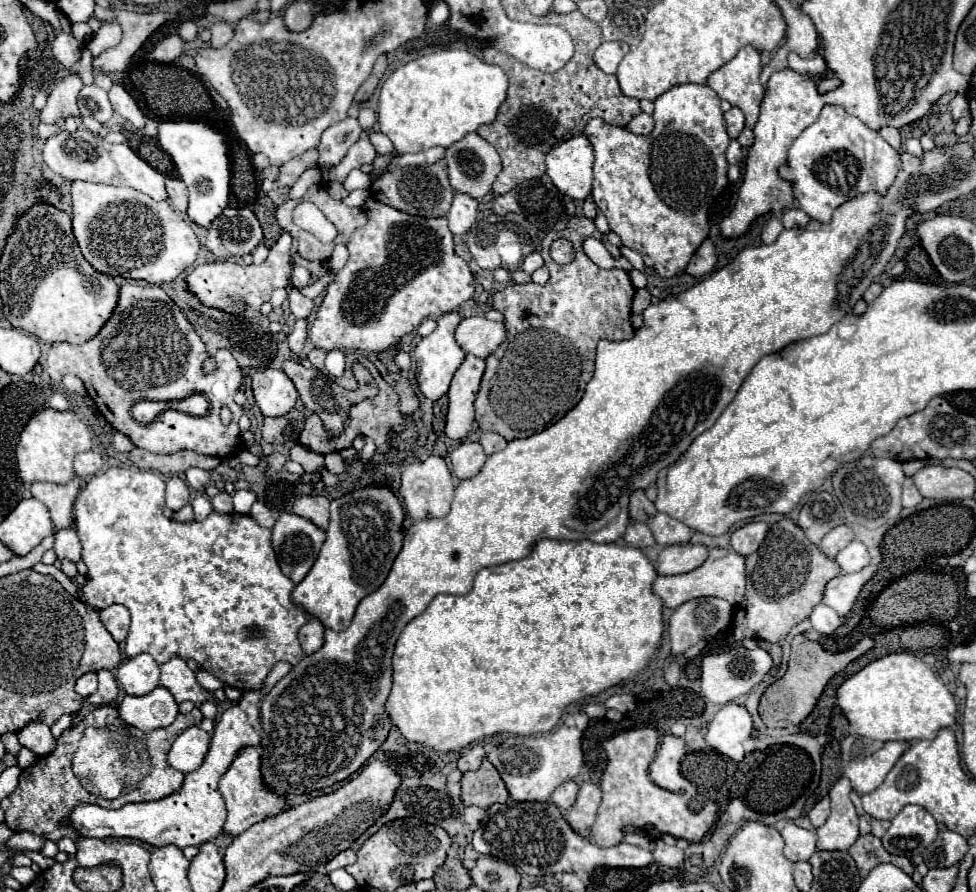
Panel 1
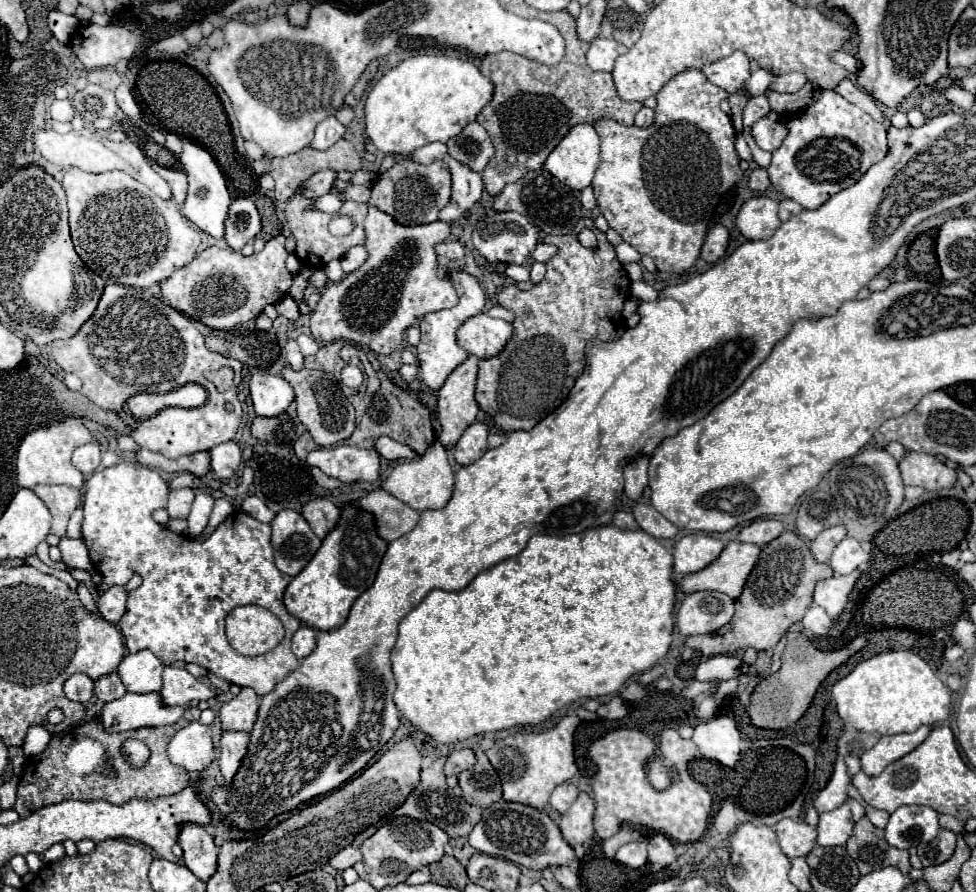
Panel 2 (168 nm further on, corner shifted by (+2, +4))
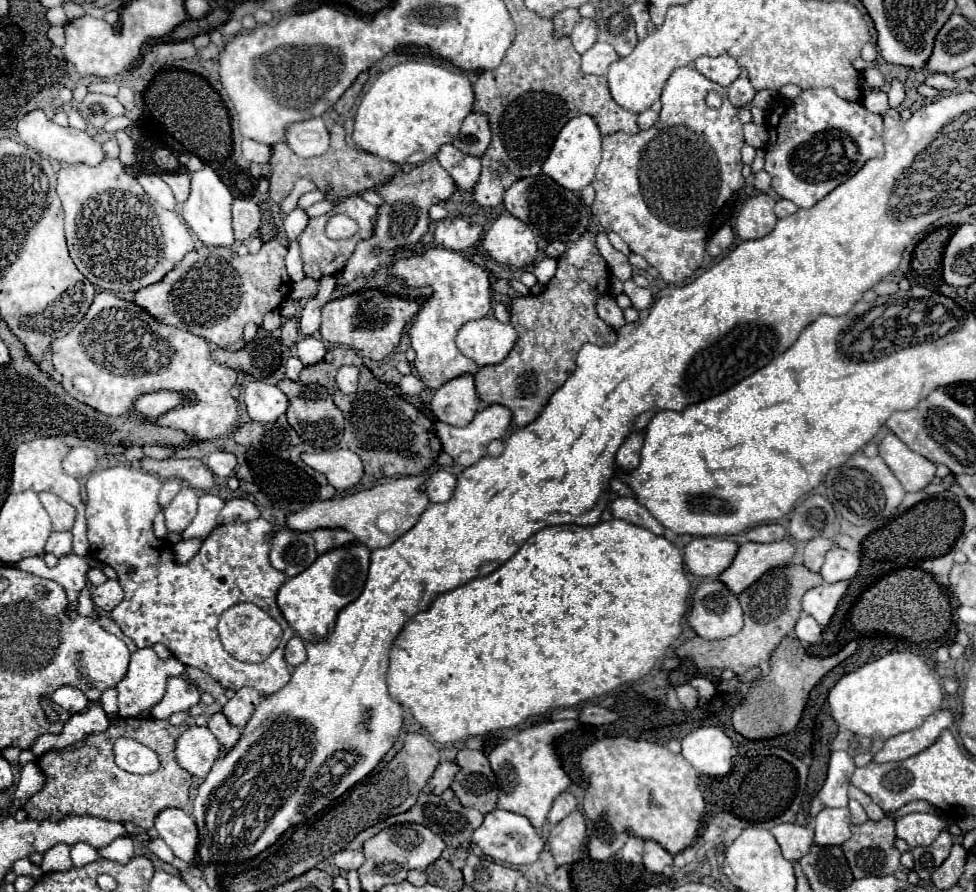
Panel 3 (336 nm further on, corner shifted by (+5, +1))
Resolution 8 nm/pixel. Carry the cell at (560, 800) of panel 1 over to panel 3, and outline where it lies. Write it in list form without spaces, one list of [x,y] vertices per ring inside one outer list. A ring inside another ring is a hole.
[[[562,792],[562,794],[554,800],[554,804],[552,804],[552,810],[550,810],[550,814],[548,814],[548,822],[550,822],[550,824],[556,824],[556,822],[564,820],[572,810],[576,810],[576,806],[578,806],[576,798],[574,798],[570,792]]]

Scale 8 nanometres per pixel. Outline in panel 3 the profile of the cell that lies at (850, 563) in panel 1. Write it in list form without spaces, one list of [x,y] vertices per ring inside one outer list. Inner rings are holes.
[[[832,548],[826,554],[826,562],[822,564],[820,576],[824,578],[826,584],[834,584],[840,580],[850,580],[856,576],[860,568],[860,558],[850,554],[848,550],[842,548]]]

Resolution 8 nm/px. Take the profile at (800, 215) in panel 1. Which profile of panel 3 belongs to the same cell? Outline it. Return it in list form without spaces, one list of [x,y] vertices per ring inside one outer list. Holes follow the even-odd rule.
[[[784,198],[776,200],[776,216],[778,216],[778,218],[786,218],[786,216],[794,214],[796,210],[798,210],[798,206],[796,206],[794,202],[790,202],[790,200],[784,200]]]

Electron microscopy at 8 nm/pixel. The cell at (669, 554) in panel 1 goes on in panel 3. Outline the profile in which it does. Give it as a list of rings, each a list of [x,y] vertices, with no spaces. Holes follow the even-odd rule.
[[[694,538],[684,548],[684,564],[686,568],[702,578],[718,578],[736,556],[738,544],[726,538]]]

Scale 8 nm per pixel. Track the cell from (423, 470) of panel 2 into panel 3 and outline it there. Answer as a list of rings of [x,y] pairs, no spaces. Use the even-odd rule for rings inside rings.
[[[446,470],[432,472],[430,480],[426,484],[426,492],[430,496],[430,502],[446,502],[446,500],[450,500],[454,488],[456,488],[456,476],[446,472]]]

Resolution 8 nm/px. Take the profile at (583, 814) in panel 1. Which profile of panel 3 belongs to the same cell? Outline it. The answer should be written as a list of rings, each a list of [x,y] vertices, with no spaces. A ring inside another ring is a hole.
[[[574,810],[562,822],[552,826],[548,836],[548,848],[558,866],[572,862],[586,842],[586,818],[580,810]]]

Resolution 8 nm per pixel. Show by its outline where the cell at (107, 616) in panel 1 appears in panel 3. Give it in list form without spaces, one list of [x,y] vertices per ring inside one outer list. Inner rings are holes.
[[[108,580],[102,586],[96,586],[91,591],[92,600],[98,610],[102,612],[112,612],[124,598],[124,592],[116,580]]]

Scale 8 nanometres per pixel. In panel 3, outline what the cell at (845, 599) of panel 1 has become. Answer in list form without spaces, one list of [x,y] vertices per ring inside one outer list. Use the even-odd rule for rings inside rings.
[[[836,582],[810,588],[802,598],[802,610],[810,614],[820,626],[826,626],[838,606],[838,600],[844,596],[846,586],[846,582]]]

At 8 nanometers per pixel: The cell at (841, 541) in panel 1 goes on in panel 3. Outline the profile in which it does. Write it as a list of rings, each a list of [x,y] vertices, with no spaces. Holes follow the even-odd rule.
[[[812,538],[806,548],[804,548],[804,556],[802,556],[802,564],[812,570],[812,572],[818,572],[822,568],[822,562],[824,562],[824,556],[826,552],[834,546],[832,540],[828,538]]]

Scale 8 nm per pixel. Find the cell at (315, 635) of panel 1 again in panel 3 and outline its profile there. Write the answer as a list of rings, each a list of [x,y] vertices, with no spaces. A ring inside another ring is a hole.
[[[294,636],[288,646],[286,646],[286,652],[284,652],[284,660],[290,664],[290,666],[300,666],[304,660],[306,660],[306,648],[304,648],[304,642]]]

